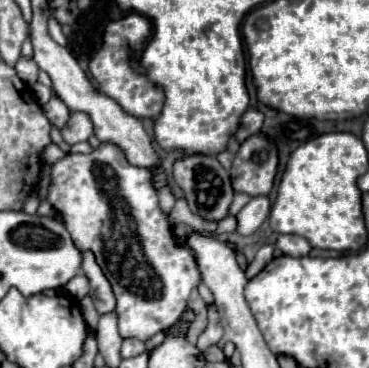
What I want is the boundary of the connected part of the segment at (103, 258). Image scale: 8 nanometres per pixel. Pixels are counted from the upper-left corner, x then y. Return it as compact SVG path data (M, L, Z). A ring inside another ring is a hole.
M101 144L91 154L67 154L53 166L47 202L65 218L73 244L81 252L93 252L105 278L113 286L113 294L117 298L115 312L119 316L119 334L123 338L139 338L145 342L157 332L167 330L169 322L175 322L183 314L191 290L201 282L201 274L191 250L181 248L175 242L167 216L159 208L157 192L151 186L149 170L131 166L121 148L113 144Z

